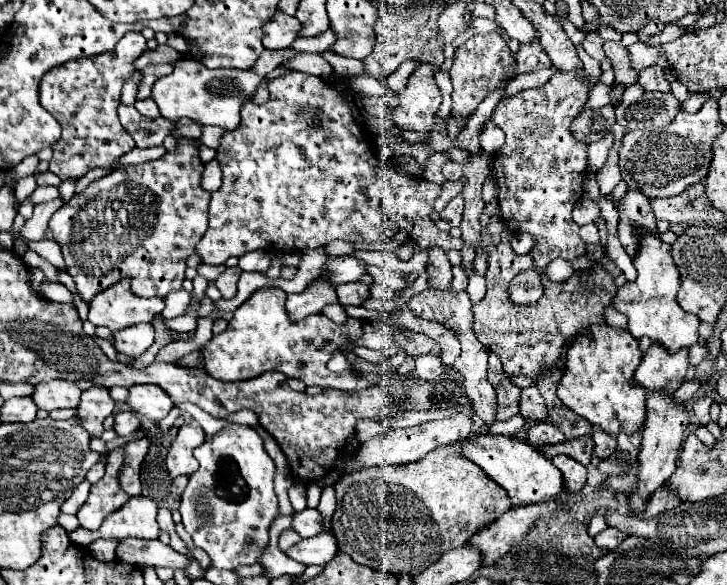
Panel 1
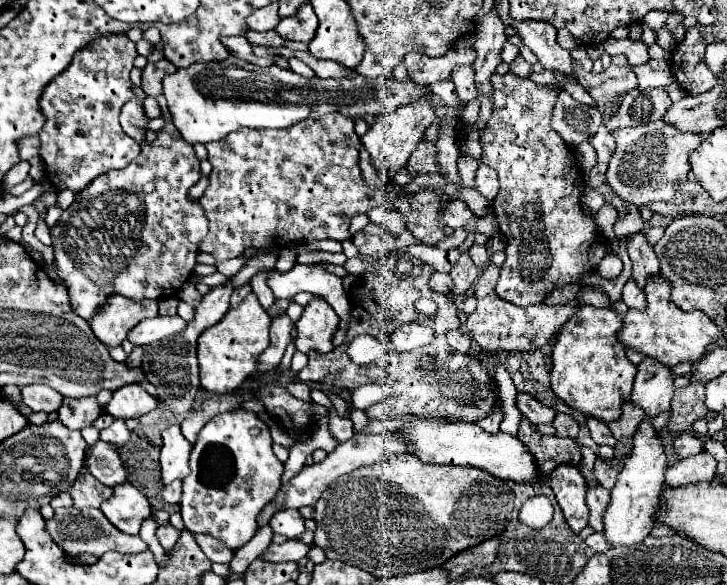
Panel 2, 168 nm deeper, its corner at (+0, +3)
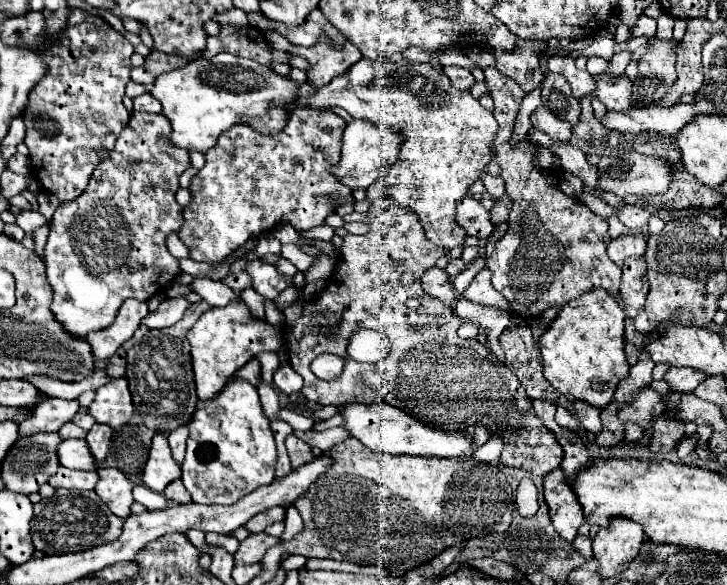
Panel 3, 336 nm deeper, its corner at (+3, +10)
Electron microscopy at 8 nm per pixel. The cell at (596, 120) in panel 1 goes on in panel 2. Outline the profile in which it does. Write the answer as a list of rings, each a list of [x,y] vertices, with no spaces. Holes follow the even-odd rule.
[[[565,90],[559,92],[553,108],[553,130],[561,134],[565,144],[577,148],[581,142],[593,138],[603,122],[605,114],[597,106],[581,104]]]

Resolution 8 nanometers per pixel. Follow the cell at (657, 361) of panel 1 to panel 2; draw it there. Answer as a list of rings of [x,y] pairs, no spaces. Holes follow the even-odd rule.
[[[645,358],[637,366],[637,376],[631,392],[631,402],[645,410],[647,416],[655,418],[661,412],[667,412],[671,406],[671,398],[675,394],[673,372],[657,360]]]

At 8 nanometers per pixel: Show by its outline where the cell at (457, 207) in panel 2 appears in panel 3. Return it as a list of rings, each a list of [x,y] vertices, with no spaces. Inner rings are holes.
[[[464,197],[456,205],[456,223],[466,231],[466,235],[486,239],[492,233],[492,221],[488,211],[472,197]]]

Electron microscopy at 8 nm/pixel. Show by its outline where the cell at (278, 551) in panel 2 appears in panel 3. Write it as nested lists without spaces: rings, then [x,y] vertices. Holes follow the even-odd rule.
[[[268,533],[248,535],[244,541],[240,541],[238,551],[234,553],[234,563],[236,565],[258,563],[264,557],[264,553],[268,551],[268,547],[272,547],[274,543],[278,543],[278,537],[272,537]]]

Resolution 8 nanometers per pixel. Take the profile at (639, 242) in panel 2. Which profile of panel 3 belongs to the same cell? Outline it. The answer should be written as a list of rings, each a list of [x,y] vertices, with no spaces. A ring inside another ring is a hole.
[[[628,257],[622,265],[622,285],[620,285],[620,297],[622,305],[626,309],[626,315],[634,319],[638,311],[644,307],[646,295],[648,295],[648,281],[646,281],[646,269],[642,257]]]

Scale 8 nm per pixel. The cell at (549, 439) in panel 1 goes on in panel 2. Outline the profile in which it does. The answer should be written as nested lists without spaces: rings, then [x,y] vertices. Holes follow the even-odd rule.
[[[557,414],[555,420],[551,422],[551,426],[555,428],[555,436],[567,436],[567,438],[575,438],[577,432],[579,432],[579,426],[577,422],[567,416],[567,414]]]

